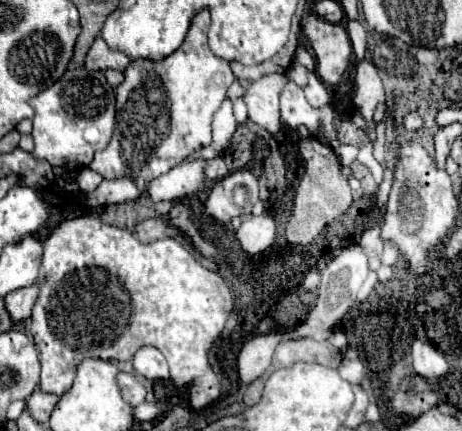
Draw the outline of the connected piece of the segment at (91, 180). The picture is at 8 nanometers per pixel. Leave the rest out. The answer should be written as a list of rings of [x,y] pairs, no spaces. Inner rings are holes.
[[[84,169],[77,177],[77,183],[81,192],[91,193],[99,187],[99,183],[103,181],[103,177],[97,171],[91,169]]]

